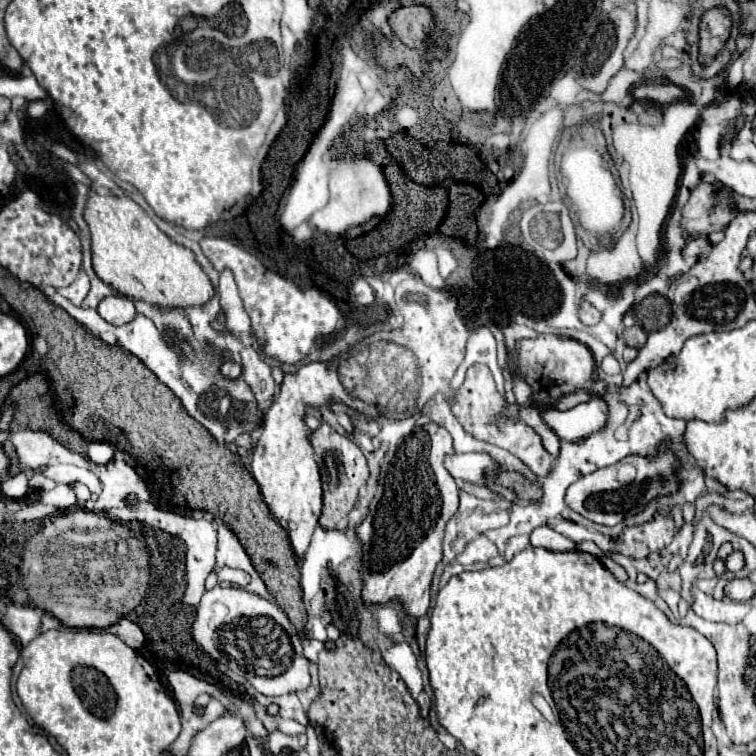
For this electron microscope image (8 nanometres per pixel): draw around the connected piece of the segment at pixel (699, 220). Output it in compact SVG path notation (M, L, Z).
M719 182L699 184L691 192L689 202L683 206L681 218L681 228L687 240L709 236L711 232L727 228L727 224L737 216L737 210L733 210L733 206L723 200L727 194L729 190L723 190Z

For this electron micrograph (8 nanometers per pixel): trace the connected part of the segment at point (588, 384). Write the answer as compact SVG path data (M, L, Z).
M537 336L535 340L521 340L515 348L515 354L509 354L509 368L515 370L525 382L533 388L533 400L543 406L551 406L561 398L561 394L573 390L589 390L605 394L605 384L591 380L593 376L593 354L581 342L559 336Z

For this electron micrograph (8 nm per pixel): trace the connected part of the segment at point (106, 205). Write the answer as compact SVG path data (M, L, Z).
M91 190L83 218L91 232L93 268L97 276L111 284L119 294L163 308L201 306L213 296L213 284L195 262L193 252L177 246L177 242L163 234L131 198L113 194L101 196Z

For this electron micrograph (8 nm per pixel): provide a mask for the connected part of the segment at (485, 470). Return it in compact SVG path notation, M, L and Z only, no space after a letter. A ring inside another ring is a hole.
M449 454L443 460L445 468L457 482L485 484L487 476L499 472L499 466L493 462L489 454Z

